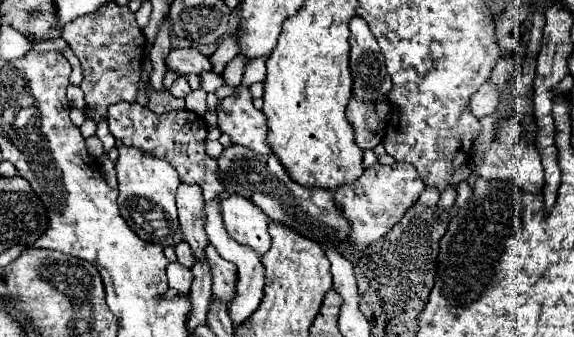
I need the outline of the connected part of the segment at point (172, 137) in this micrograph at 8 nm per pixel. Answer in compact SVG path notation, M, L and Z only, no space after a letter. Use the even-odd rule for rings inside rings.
M118 102L108 108L108 128L114 134L114 138L122 140L124 146L140 148L144 154L170 162L174 166L174 170L178 170L184 184L202 186L206 200L224 198L222 184L216 176L218 164L204 150L204 140L206 140L204 118L196 116L190 110L180 110L180 112L172 112L172 114L154 114L150 108L144 108L136 102L134 104Z

